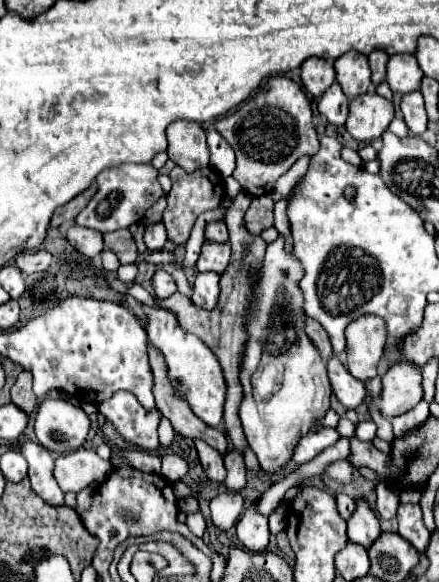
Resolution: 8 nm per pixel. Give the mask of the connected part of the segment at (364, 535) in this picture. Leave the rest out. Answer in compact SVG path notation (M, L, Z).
M359 502L355 514L349 518L347 534L353 544L361 544L365 548L369 548L381 534L379 518L373 510L369 510L369 506L365 502Z

